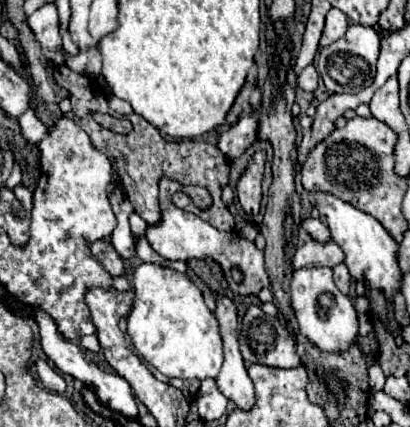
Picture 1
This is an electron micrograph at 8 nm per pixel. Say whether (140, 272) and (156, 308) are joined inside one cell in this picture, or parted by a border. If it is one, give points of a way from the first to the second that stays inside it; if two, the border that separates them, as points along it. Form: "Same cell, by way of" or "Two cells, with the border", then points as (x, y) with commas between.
Same cell, by way of (157, 308)

